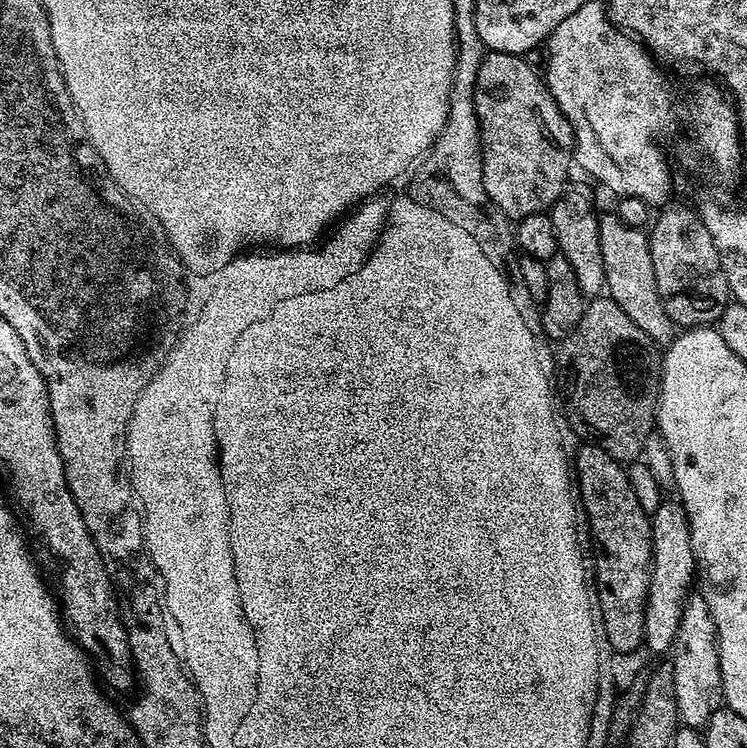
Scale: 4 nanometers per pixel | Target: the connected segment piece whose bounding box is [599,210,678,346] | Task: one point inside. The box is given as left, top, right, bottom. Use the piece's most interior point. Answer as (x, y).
(626, 255)

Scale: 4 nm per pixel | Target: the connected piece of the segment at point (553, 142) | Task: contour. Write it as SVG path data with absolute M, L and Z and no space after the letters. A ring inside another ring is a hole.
M488 52L482 66L478 66L477 84L474 86L474 106L481 136L482 182L493 203L513 221L530 214L548 212L569 183L568 167L574 164L572 123L549 94L545 77L541 73L539 76L526 61L524 56Z

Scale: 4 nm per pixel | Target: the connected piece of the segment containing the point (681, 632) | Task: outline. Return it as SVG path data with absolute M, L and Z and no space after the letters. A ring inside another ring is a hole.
M699 594L689 595L684 601L676 641L670 649L670 663L680 720L687 727L703 729L723 697L724 683L720 673L720 645L716 639L714 618L710 614L710 606L706 606L703 596Z

